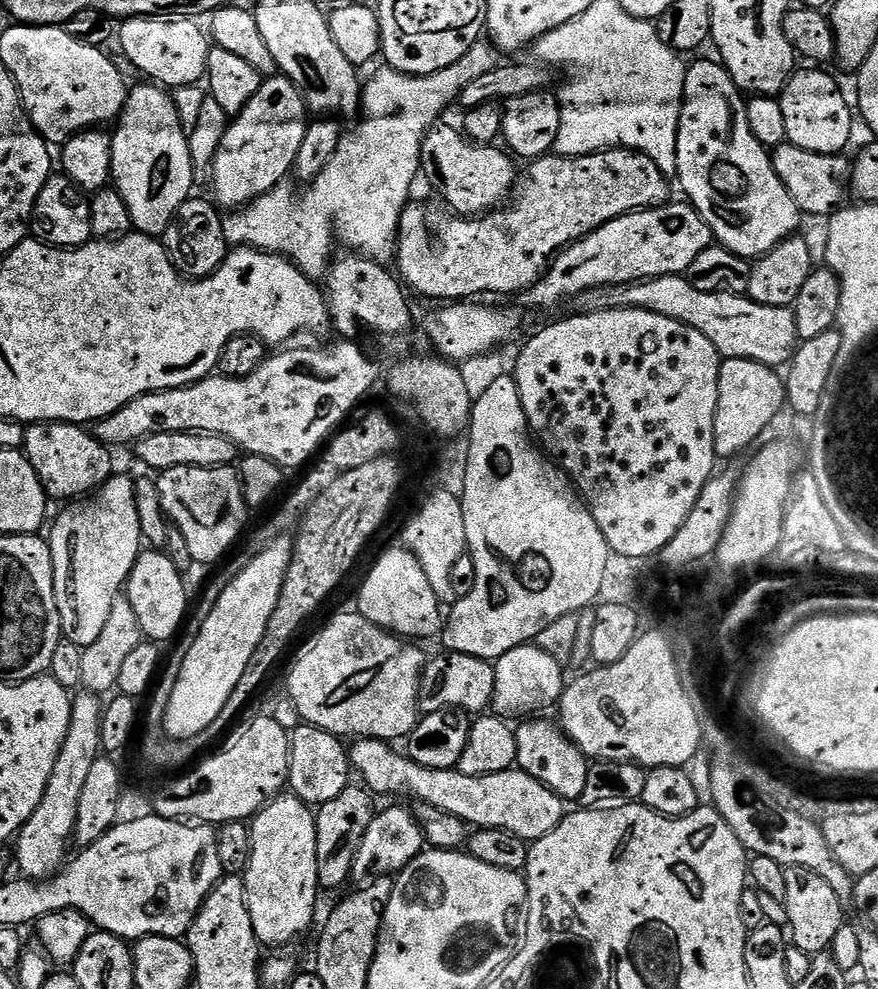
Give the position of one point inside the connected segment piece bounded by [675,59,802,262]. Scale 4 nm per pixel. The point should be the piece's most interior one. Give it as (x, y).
(728, 175)

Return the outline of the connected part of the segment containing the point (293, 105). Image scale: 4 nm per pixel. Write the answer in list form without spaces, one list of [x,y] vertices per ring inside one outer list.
[[[283,74],[265,79],[258,94],[225,127],[210,169],[215,203],[224,210],[240,210],[285,183],[295,169],[298,149],[302,138],[306,138],[309,123],[309,109],[305,108],[297,88]]]

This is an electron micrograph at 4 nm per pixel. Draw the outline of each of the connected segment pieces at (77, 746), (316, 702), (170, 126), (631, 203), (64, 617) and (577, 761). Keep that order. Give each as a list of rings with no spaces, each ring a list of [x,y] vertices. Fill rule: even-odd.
[[[87,690],[81,691],[72,701],[72,713],[70,714],[70,730],[66,734],[66,742],[62,746],[62,750],[58,754],[58,762],[54,762],[54,774],[50,774],[50,782],[46,786],[46,794],[42,794],[42,802],[38,802],[38,810],[34,810],[34,814],[27,822],[20,828],[18,835],[15,837],[14,845],[16,844],[16,860],[14,856],[14,864],[21,868],[23,875],[29,880],[35,880],[37,882],[47,882],[57,875],[63,869],[66,861],[69,859],[70,851],[68,847],[73,847],[74,837],[76,834],[76,819],[78,818],[78,798],[82,798],[82,789],[86,787],[86,778],[90,774],[90,769],[94,767],[94,762],[101,759],[102,749],[100,746],[100,719],[104,713],[102,707],[102,700],[99,695],[93,694]]]
[[[359,611],[340,612],[321,632],[316,632],[300,649],[296,652],[296,657],[292,660],[292,669],[288,672],[288,696],[287,699],[296,708],[296,713],[300,715],[301,721],[305,724],[313,724],[315,728],[326,730],[330,734],[341,738],[363,738],[365,740],[387,740],[389,742],[403,741],[411,737],[418,723],[418,713],[420,712],[420,676],[424,672],[426,655],[420,648],[415,648],[415,643],[401,638],[391,632],[385,632],[374,622],[370,622],[365,616],[360,615]]]
[[[140,82],[131,89],[128,101],[120,112],[120,119],[115,125],[116,132],[112,138],[112,179],[120,197],[126,202],[126,210],[130,210],[132,227],[135,231],[145,232],[148,236],[163,237],[170,226],[176,211],[193,195],[192,176],[194,169],[190,158],[190,146],[186,135],[186,124],[180,121],[180,112],[163,87],[151,82]]]
[[[612,148],[604,152],[592,153],[589,156],[561,156],[559,154],[549,154],[539,156],[536,160],[527,165],[528,168],[523,170],[519,177],[518,183],[514,188],[514,195],[511,197],[509,208],[501,207],[499,210],[493,210],[487,215],[479,218],[451,218],[444,224],[444,229],[435,236],[434,233],[428,232],[428,224],[424,221],[424,208],[416,202],[409,203],[405,208],[402,218],[400,219],[400,231],[396,242],[396,259],[395,267],[400,267],[398,276],[409,289],[413,288],[420,296],[425,296],[428,300],[442,300],[440,302],[464,302],[469,298],[480,298],[483,292],[493,292],[496,296],[508,296],[511,292],[527,293],[529,288],[540,283],[542,277],[547,273],[550,261],[557,254],[564,251],[569,244],[575,244],[576,241],[584,239],[585,235],[593,232],[596,228],[601,228],[606,222],[610,222],[619,216],[625,216],[631,212],[642,212],[646,208],[662,208],[669,203],[672,192],[669,177],[664,176],[662,170],[651,161],[651,159],[642,152],[636,152],[632,148]]]
[[[114,474],[95,494],[72,502],[56,520],[52,528],[50,543],[54,562],[54,594],[58,602],[60,630],[63,639],[74,642],[82,650],[94,646],[94,641],[102,635],[110,610],[116,600],[121,599],[125,591],[128,575],[134,570],[136,559],[142,551],[142,537],[138,522],[136,505],[136,485],[133,477]]]
[[[528,718],[515,725],[516,762],[515,767],[525,772],[530,778],[536,778],[563,798],[566,802],[579,801],[580,795],[586,790],[586,774],[590,761],[574,741],[572,741],[559,723],[544,718]]]

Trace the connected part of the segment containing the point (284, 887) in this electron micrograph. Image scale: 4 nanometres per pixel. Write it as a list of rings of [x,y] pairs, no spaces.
[[[281,794],[269,800],[250,821],[252,849],[248,869],[244,871],[246,902],[250,910],[250,922],[254,922],[254,934],[268,950],[284,950],[312,924],[316,916],[316,895],[322,892],[318,882],[318,830],[316,813],[303,800],[291,794]]]

